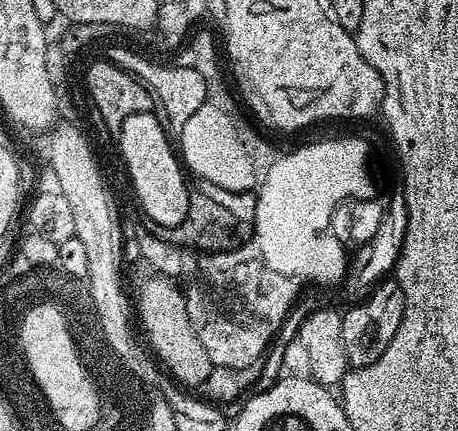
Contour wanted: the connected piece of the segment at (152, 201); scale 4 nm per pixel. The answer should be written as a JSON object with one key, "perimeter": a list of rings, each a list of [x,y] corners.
{"perimeter":[[[153,112],[131,114],[131,118],[123,122],[119,133],[121,156],[125,159],[129,180],[133,183],[131,192],[140,211],[142,208],[142,213],[159,226],[173,228],[178,227],[187,214],[191,188],[189,184],[185,185],[186,173],[174,145],[172,148],[165,137],[166,125],[160,119],[157,121],[155,117]]]}

